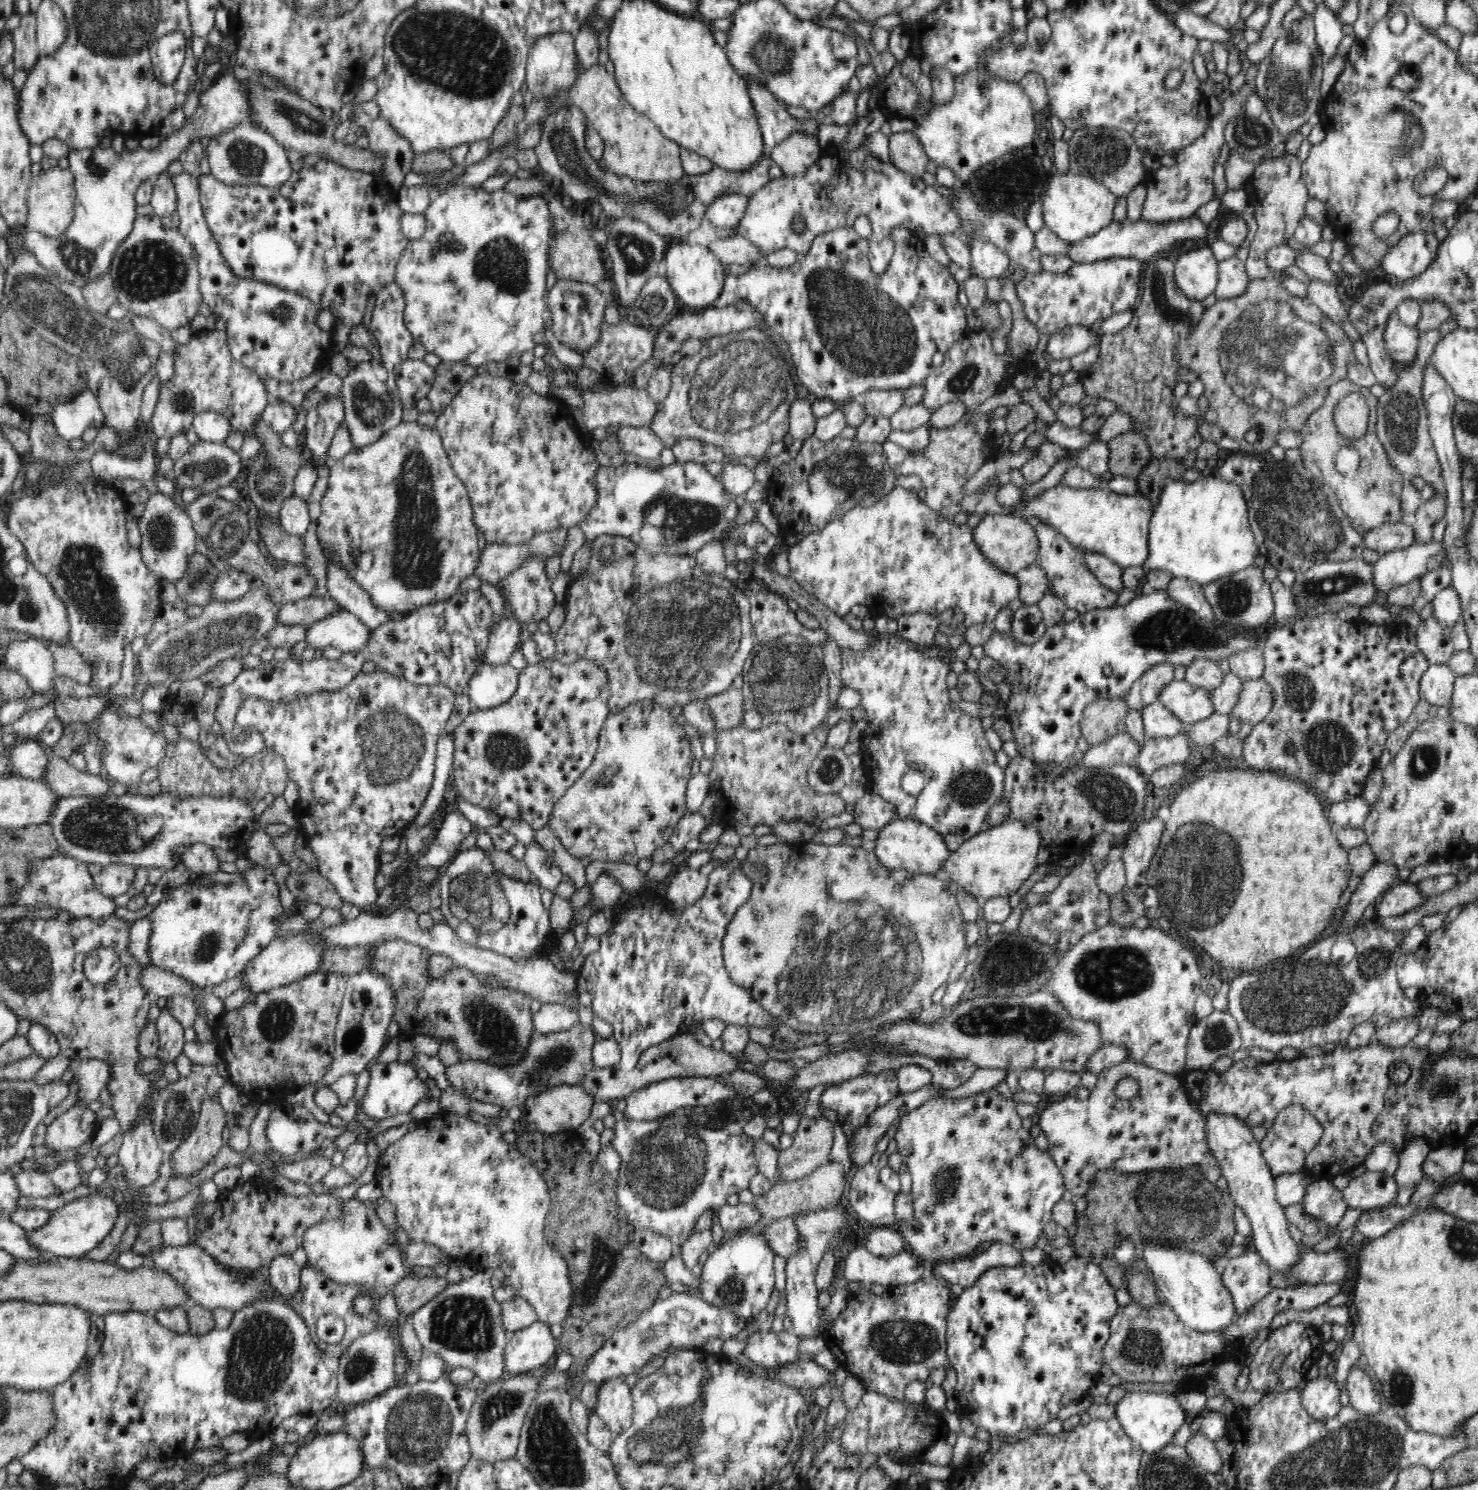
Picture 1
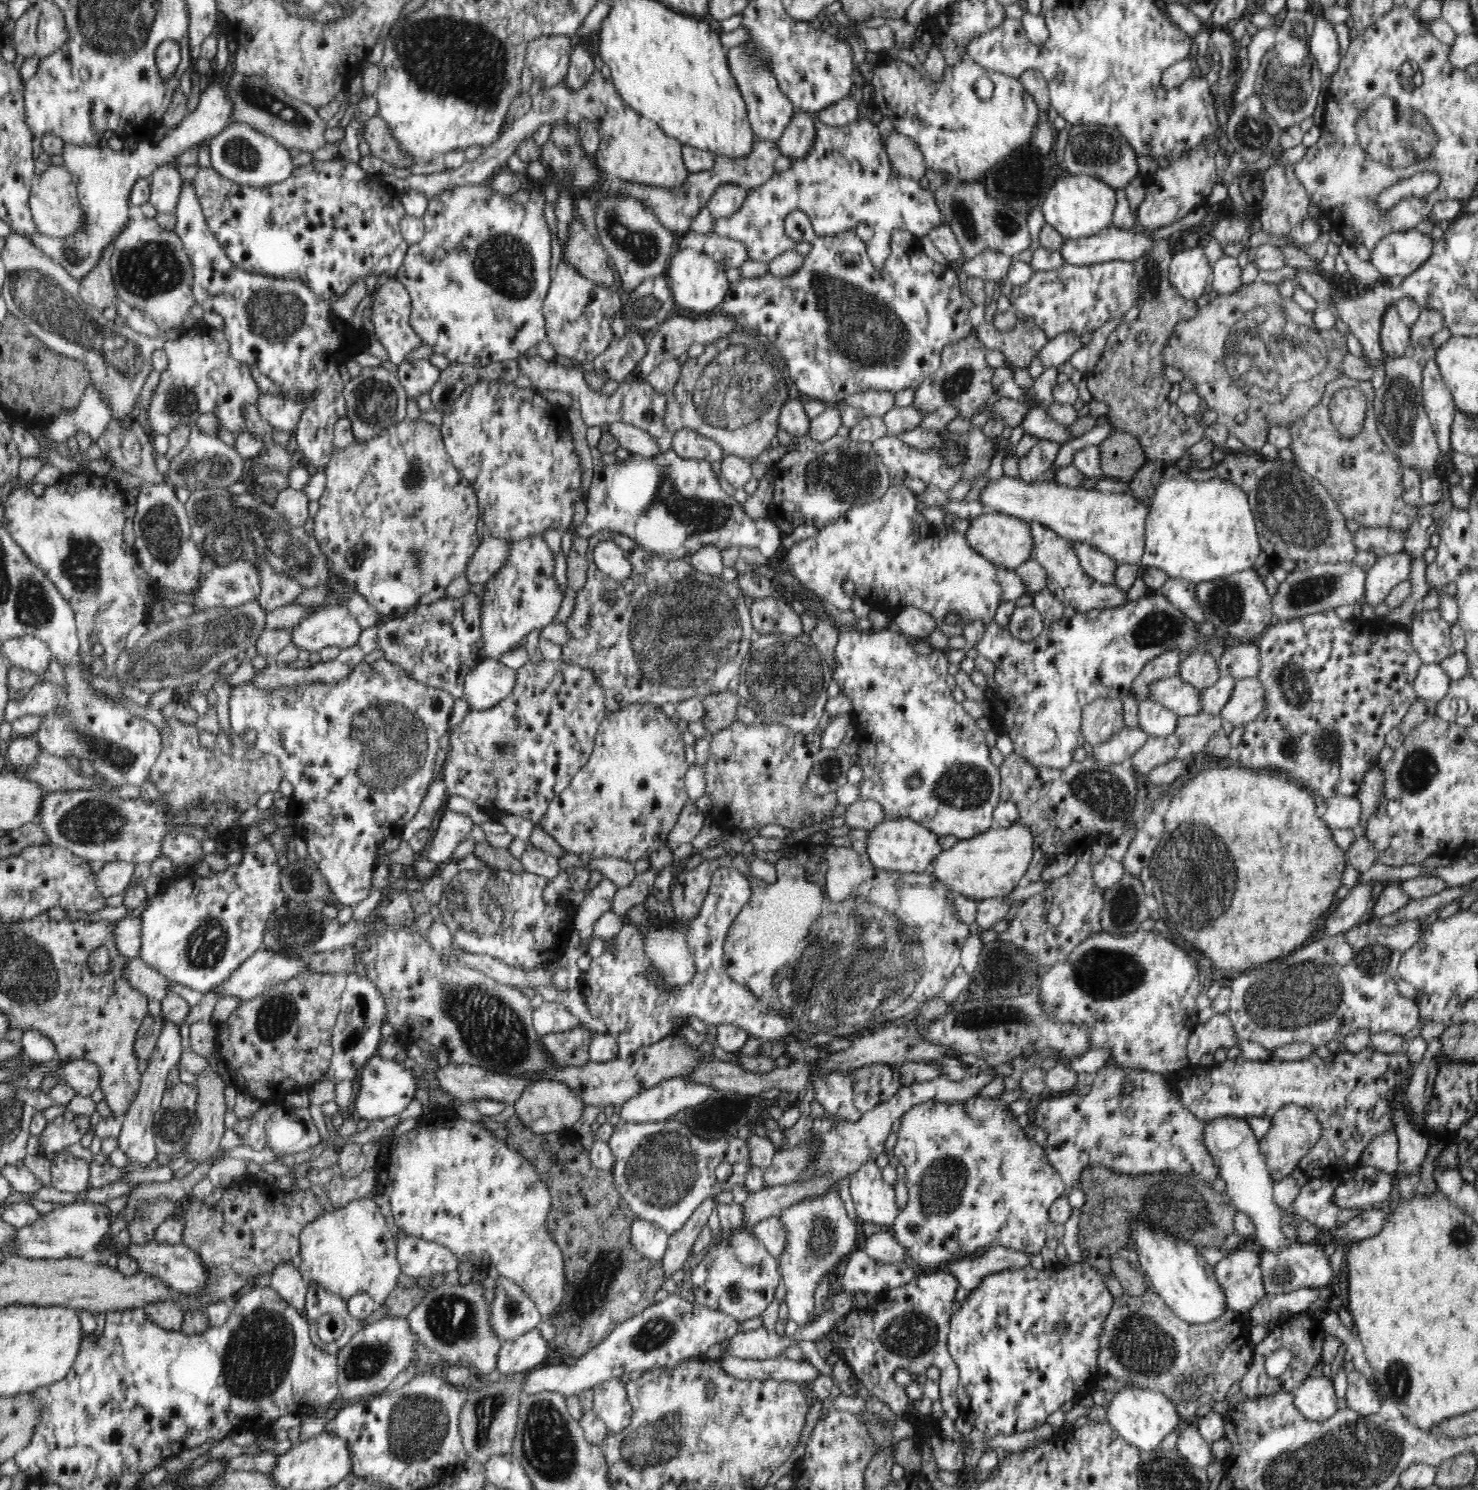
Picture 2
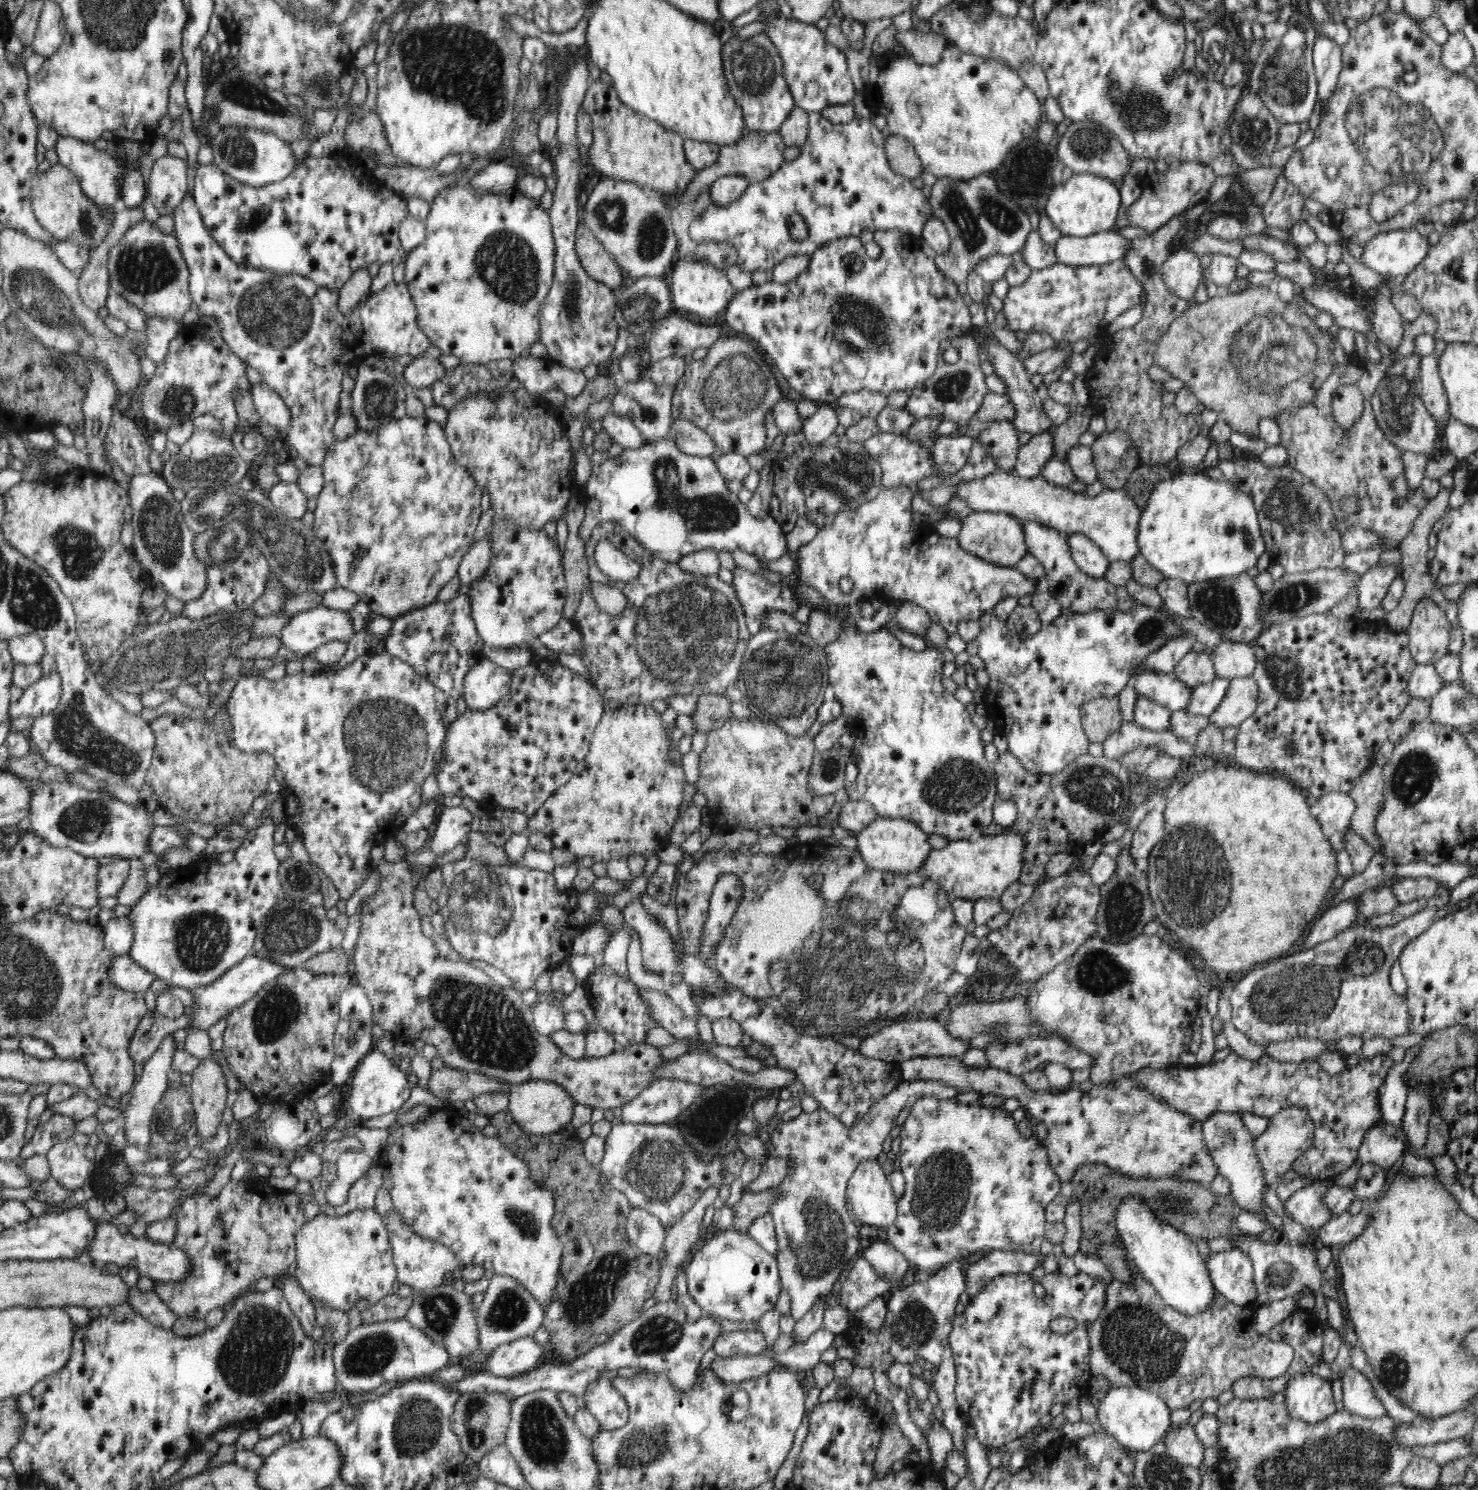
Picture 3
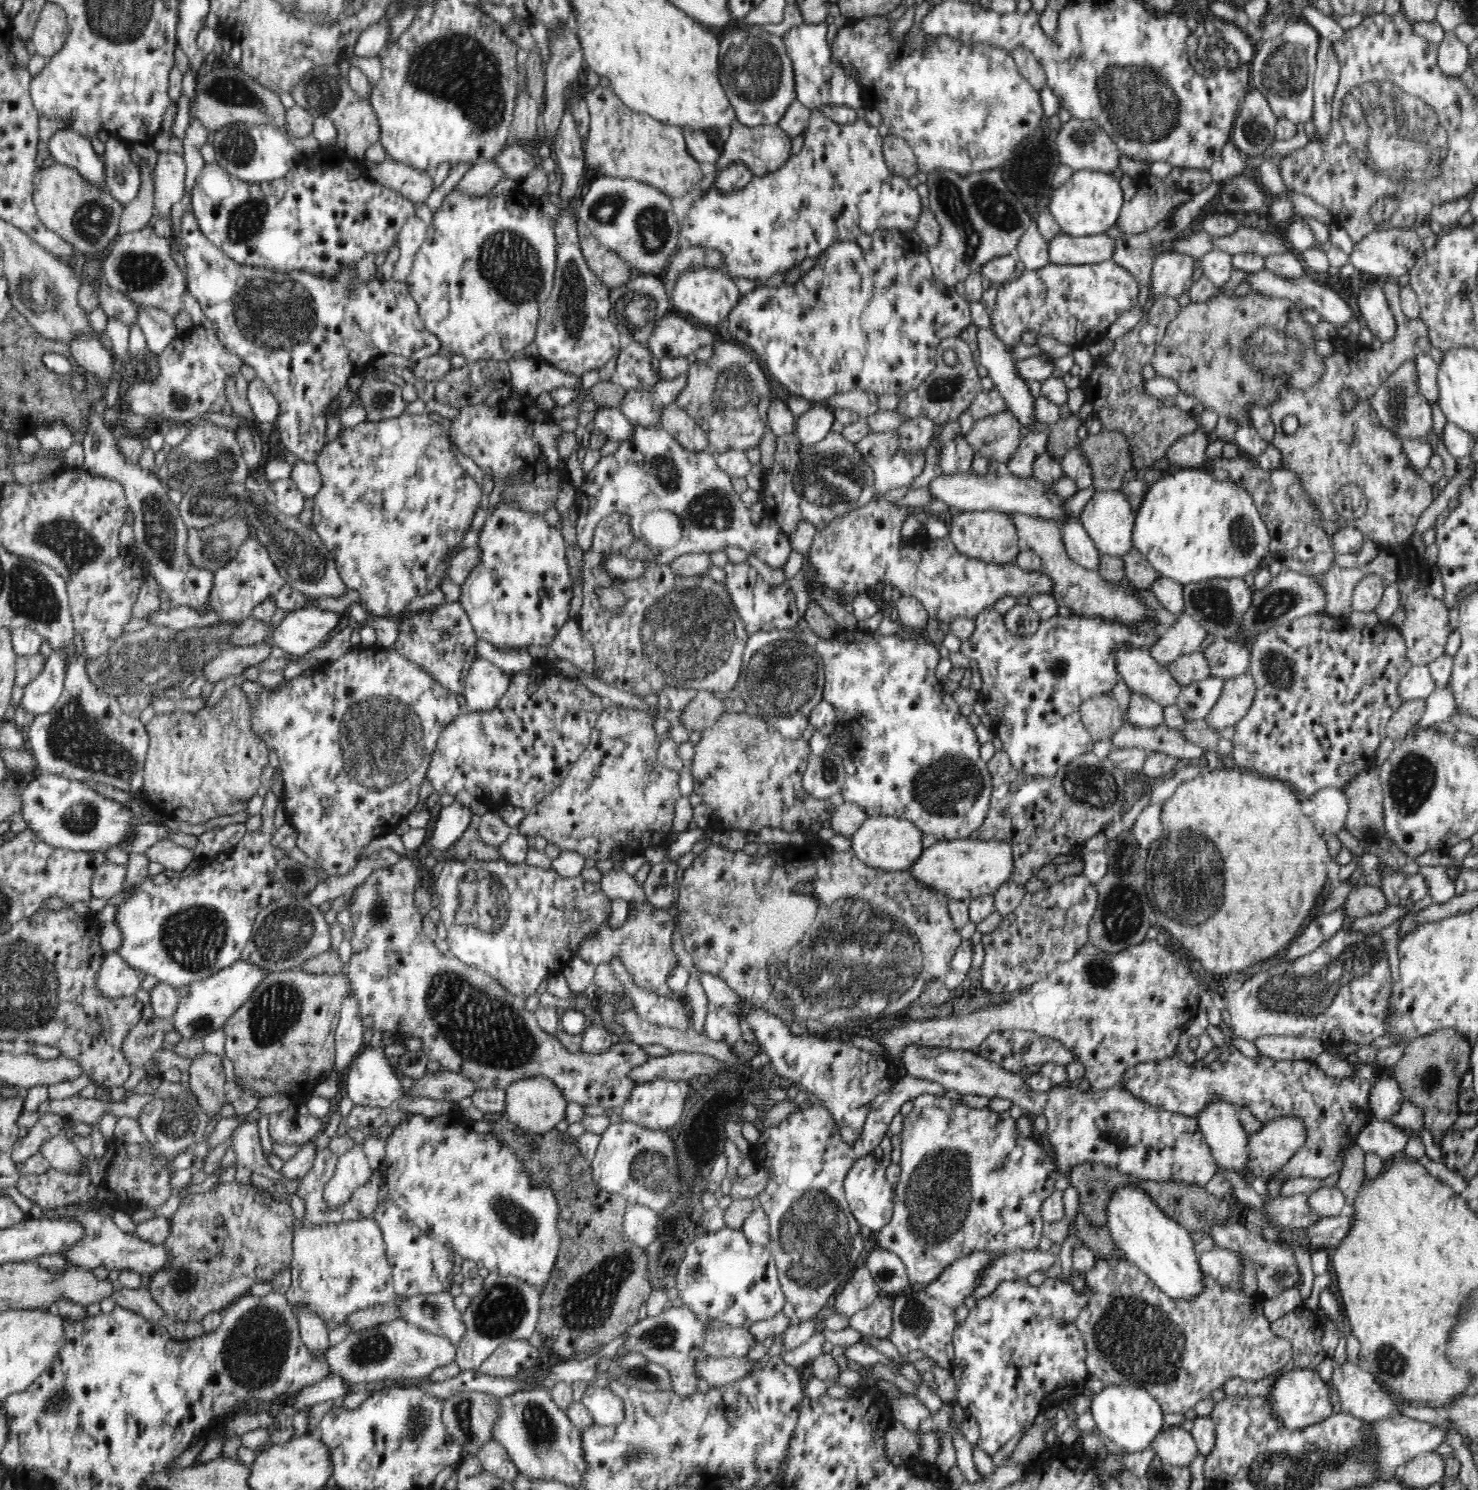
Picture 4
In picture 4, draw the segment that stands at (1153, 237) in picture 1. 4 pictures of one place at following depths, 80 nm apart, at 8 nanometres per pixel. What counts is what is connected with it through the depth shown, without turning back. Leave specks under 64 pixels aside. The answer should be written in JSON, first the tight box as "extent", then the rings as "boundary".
{"extent":[1049,233,1115,265],"boundary":[[[1060,233],[1049,242],[1049,261],[1058,265],[1099,264],[1114,257],[1115,239],[1101,233],[1094,236],[1069,236]]]}

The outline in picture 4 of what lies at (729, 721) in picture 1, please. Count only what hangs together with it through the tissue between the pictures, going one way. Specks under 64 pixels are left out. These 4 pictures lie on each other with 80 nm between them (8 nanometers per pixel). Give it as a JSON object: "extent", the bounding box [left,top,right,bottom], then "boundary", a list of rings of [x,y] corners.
{"extent":[682,689,726,732],"boundary":[[[699,689],[695,700],[682,710],[682,725],[688,732],[694,729],[702,732],[712,727],[726,711],[724,699],[717,698],[711,691]]]}

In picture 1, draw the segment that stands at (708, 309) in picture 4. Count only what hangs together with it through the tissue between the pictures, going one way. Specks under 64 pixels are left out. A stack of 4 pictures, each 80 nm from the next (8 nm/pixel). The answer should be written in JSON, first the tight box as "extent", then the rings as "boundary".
{"extent":[662,239,725,312],"boundary":[[[683,239],[678,244],[668,246],[662,268],[674,295],[686,306],[696,309],[696,312],[712,307],[722,294],[725,280],[723,265],[708,247],[690,239]]]}

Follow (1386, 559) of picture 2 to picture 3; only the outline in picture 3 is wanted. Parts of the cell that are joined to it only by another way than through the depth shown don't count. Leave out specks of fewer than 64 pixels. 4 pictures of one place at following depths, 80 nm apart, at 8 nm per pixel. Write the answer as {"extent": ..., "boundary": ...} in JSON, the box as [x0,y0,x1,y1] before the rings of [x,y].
{"extent":[1356,564,1398,610],"boundary":[[[1376,564],[1360,575],[1360,582],[1356,586],[1358,608],[1370,610],[1381,606],[1390,584],[1398,577],[1398,570],[1394,565]]]}

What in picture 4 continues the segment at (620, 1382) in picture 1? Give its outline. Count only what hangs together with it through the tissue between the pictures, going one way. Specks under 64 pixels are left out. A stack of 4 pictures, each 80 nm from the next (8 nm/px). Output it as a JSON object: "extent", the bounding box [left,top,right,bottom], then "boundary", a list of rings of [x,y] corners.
{"extent":[581,1382,625,1430],"boundary":[[[590,1382],[581,1401],[593,1422],[606,1430],[617,1427],[625,1419],[622,1399],[608,1386],[601,1388]]]}

